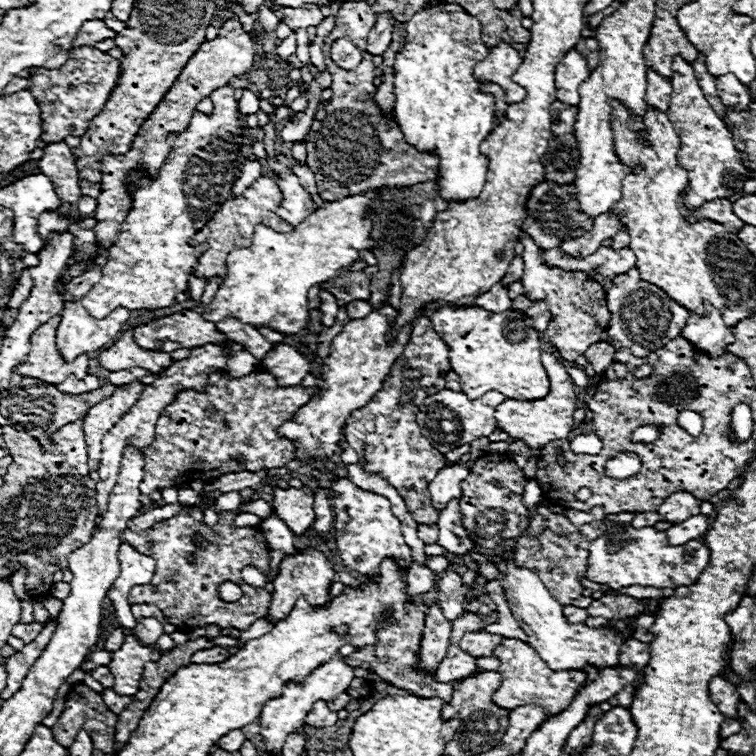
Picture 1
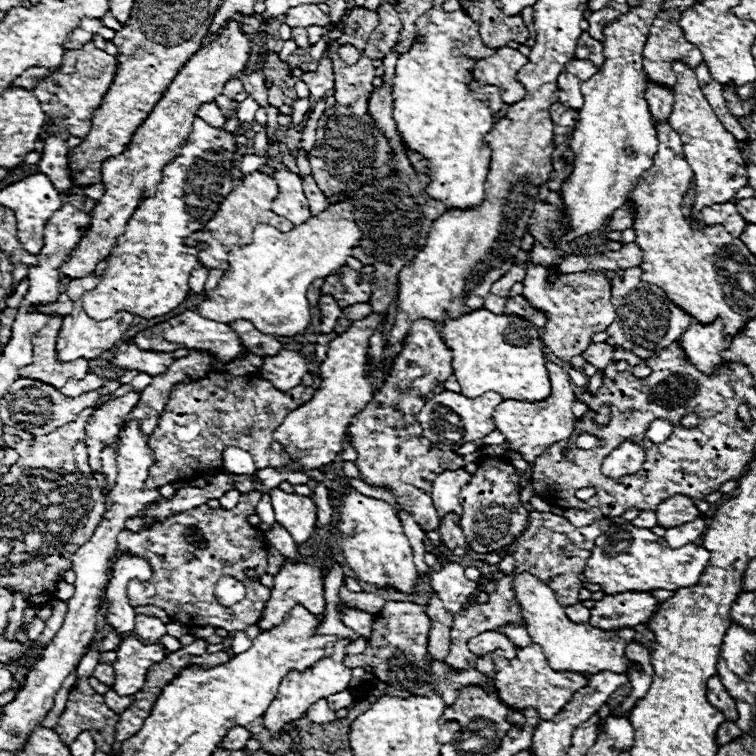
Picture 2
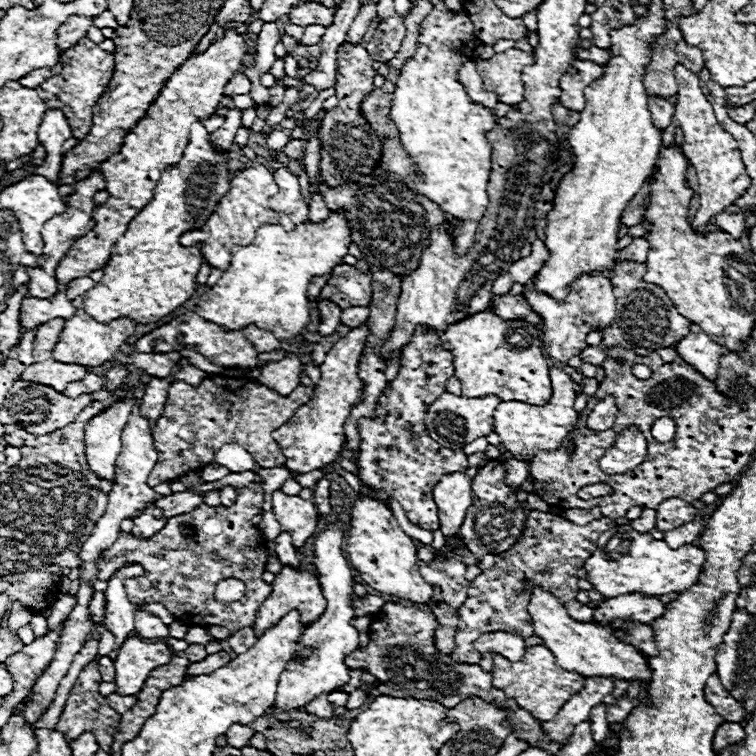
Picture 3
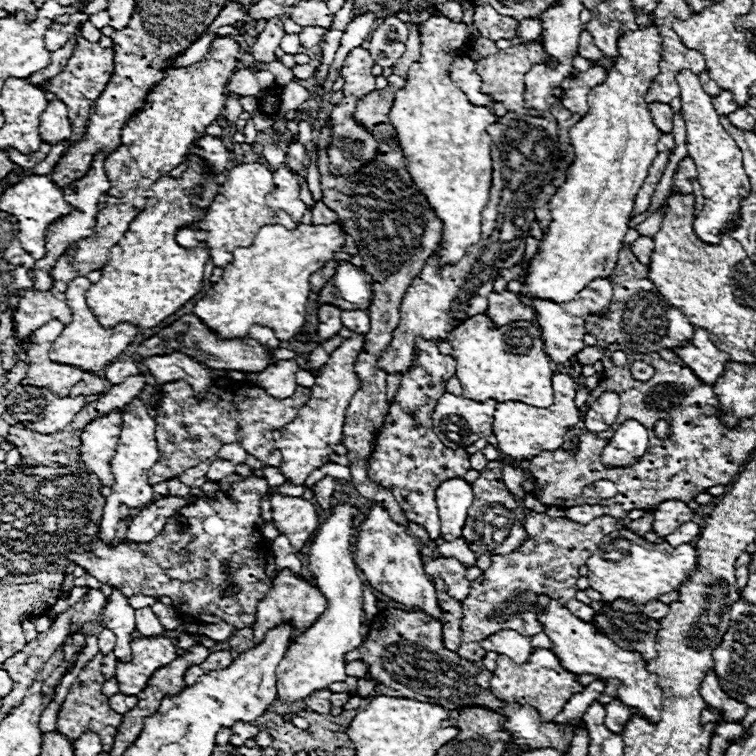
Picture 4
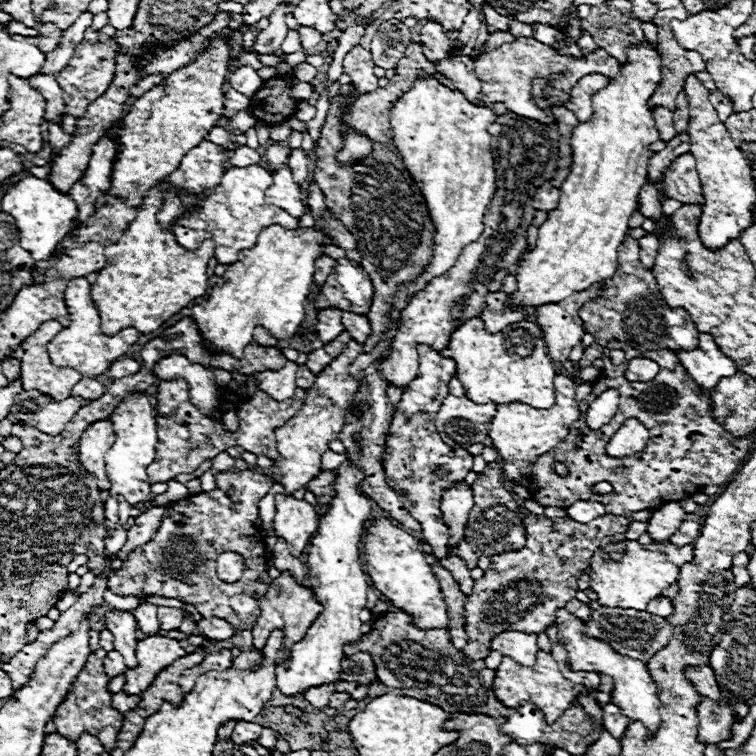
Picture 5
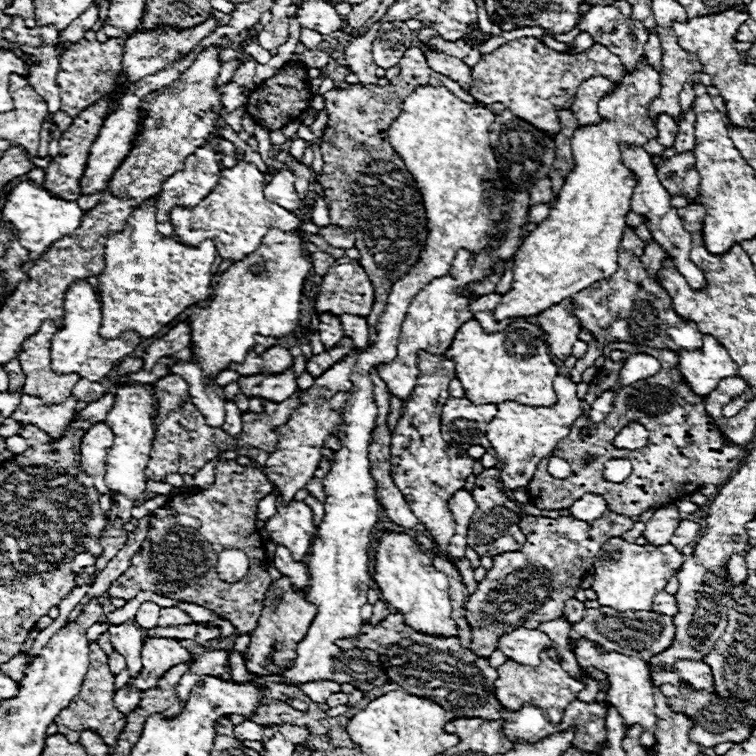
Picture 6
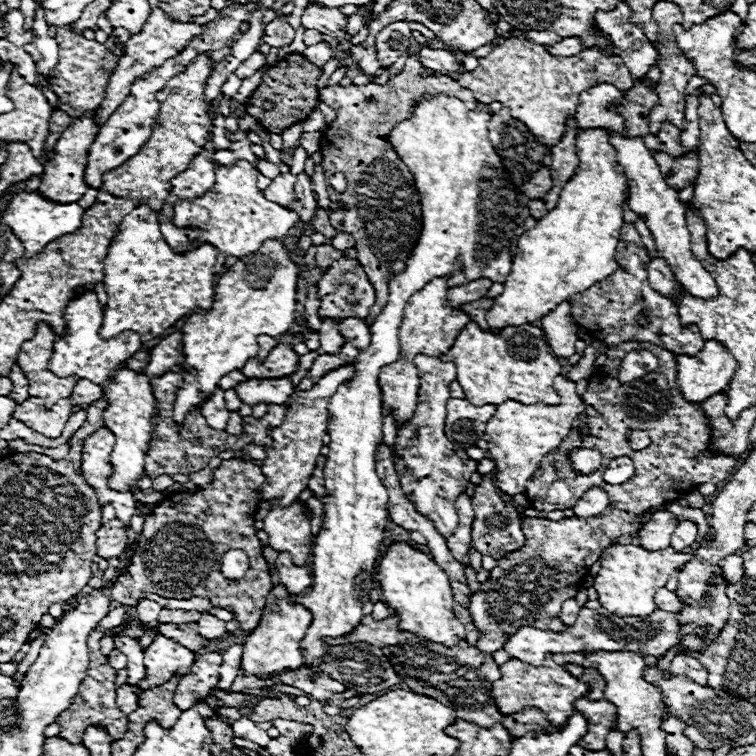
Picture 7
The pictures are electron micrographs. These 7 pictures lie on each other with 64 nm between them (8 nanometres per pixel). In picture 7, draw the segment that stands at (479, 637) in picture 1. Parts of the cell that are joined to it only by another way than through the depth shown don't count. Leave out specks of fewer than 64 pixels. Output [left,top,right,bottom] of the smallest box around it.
[504,608,708,666]

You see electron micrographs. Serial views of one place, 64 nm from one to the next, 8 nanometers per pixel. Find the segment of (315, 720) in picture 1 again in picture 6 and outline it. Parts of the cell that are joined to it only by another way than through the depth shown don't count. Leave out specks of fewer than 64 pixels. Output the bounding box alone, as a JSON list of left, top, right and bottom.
[298,680,340,704]

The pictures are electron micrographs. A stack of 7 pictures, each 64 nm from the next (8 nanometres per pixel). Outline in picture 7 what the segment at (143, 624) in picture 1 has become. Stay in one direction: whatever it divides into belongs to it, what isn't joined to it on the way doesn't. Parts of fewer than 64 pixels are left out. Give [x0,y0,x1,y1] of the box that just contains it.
[136,598,162,624]

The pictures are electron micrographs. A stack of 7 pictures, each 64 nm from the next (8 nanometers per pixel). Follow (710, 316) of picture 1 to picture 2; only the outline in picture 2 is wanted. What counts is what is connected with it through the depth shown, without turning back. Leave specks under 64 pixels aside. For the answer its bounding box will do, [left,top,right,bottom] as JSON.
[680,320,730,374]

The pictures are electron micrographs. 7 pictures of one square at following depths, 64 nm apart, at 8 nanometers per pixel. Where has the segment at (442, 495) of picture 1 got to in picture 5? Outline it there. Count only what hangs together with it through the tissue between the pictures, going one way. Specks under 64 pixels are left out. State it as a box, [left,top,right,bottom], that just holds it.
[440,482,472,546]

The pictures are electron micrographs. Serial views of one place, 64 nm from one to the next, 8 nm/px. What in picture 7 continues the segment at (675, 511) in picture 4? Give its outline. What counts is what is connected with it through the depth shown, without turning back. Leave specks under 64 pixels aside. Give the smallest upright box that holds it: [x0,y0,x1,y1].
[638,510,678,550]

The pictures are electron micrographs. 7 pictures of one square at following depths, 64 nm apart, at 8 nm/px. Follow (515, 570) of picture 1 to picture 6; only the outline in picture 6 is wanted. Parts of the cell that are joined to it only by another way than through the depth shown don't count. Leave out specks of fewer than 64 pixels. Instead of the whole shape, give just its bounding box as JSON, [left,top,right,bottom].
[576,640,656,750]

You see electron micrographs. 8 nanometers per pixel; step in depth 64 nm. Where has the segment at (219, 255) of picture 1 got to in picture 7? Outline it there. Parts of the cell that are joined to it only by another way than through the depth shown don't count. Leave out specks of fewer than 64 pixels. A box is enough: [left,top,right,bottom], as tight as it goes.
[174,160,298,256]

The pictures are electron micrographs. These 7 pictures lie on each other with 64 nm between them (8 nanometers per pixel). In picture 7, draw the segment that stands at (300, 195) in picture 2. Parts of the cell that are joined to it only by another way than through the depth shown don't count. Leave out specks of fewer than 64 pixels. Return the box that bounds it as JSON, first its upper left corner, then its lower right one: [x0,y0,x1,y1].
[264,172,296,206]

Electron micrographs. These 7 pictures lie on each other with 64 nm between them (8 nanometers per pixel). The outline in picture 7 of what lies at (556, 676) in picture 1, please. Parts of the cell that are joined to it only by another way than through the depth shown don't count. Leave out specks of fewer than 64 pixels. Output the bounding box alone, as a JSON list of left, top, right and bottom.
[492,654,590,728]

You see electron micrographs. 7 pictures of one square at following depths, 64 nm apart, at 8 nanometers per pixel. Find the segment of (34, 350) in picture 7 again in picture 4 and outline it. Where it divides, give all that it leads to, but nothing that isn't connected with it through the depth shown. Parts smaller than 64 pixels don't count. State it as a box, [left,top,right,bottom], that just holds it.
[22,320,82,398]

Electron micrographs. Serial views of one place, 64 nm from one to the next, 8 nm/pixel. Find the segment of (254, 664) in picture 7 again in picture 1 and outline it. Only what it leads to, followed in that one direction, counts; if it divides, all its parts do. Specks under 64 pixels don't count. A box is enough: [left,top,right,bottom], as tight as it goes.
[268,550,336,622]

